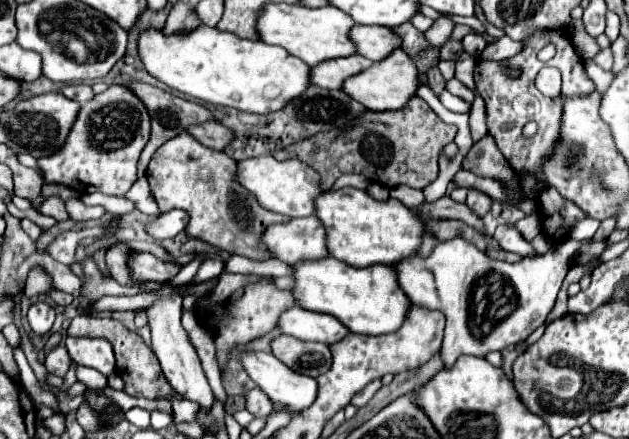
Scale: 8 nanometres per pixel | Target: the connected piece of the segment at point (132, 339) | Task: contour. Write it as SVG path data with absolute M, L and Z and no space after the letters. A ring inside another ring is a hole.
M79 315L79 317L75 317L71 321L67 333L73 335L73 337L101 337L101 339L107 339L109 343L113 343L115 359L117 359L117 373L125 381L125 389L123 391L127 395L145 397L145 399L177 397L177 393L173 391L173 387L167 383L165 375L161 373L157 357L153 355L151 347L135 331L129 331L121 321L111 319L111 317L87 317L87 315Z

